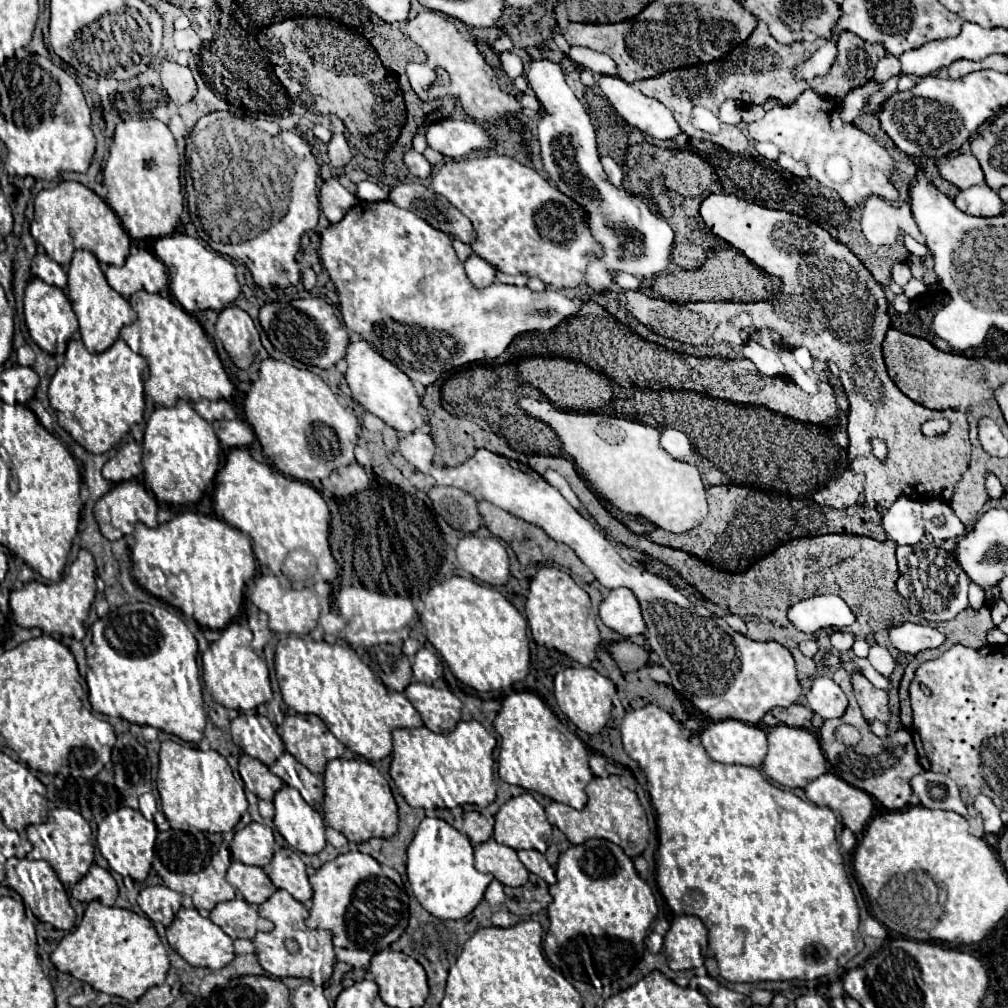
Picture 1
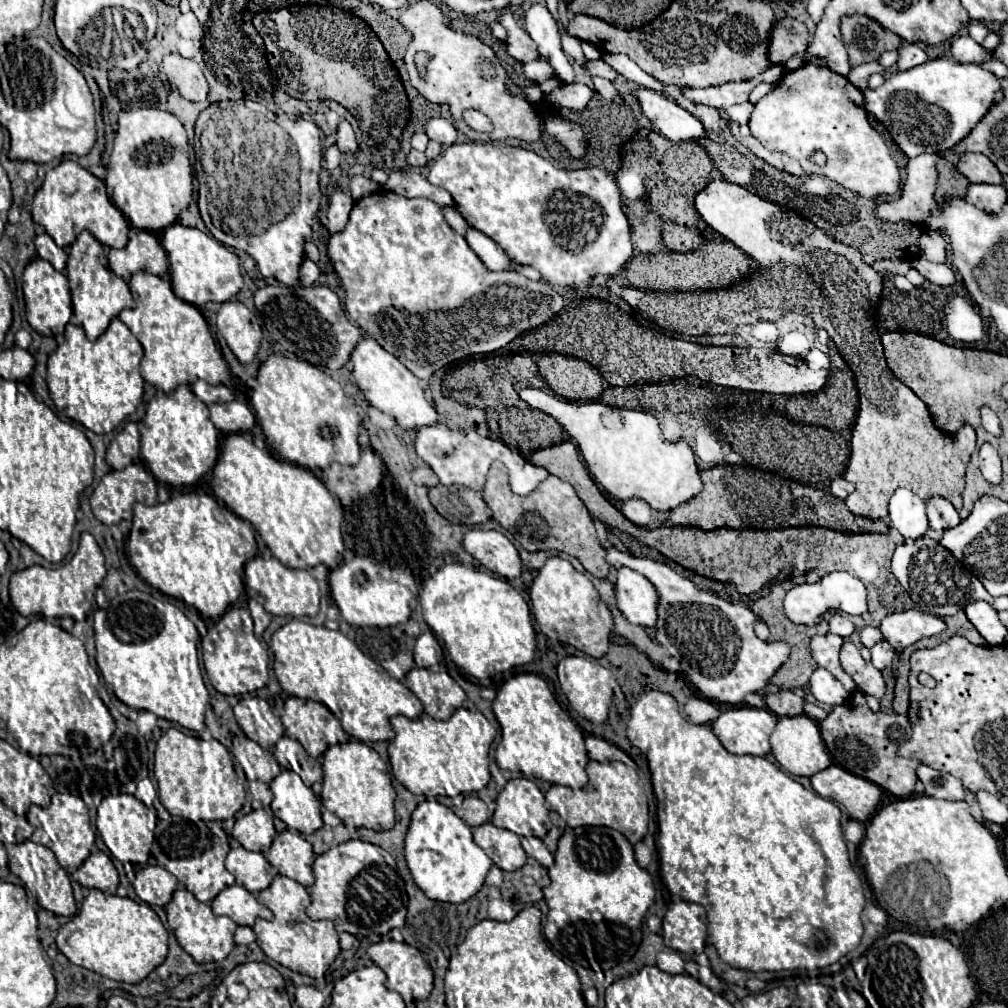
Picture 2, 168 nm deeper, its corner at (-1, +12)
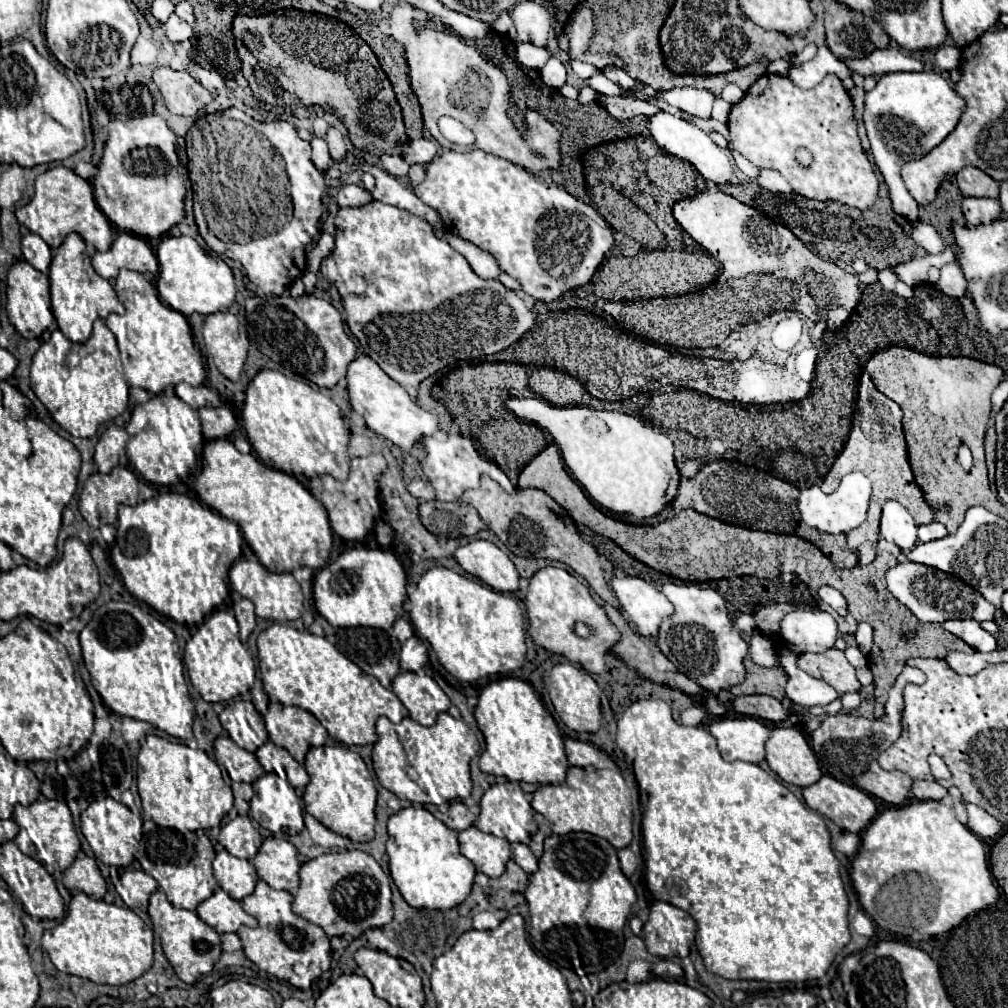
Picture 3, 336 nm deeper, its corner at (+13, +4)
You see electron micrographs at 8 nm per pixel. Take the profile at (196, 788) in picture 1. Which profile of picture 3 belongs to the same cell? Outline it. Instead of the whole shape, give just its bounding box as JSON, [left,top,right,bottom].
[138,736,232,831]

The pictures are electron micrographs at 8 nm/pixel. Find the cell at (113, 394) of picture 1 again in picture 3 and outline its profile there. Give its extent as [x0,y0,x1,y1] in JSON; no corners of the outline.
[30,320,128,438]

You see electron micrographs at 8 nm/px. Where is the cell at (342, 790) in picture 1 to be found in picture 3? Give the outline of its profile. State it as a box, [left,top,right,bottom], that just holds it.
[304,746,376,842]

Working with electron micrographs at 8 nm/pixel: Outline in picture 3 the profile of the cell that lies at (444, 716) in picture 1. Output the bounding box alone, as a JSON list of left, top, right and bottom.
[392,672,450,726]

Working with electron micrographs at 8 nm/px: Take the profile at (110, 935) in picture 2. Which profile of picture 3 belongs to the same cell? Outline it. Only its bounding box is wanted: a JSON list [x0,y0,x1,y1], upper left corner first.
[42,892,152,986]

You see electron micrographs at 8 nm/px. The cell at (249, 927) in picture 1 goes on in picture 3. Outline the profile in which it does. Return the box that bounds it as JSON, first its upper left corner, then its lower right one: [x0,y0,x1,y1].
[196,888,258,934]

